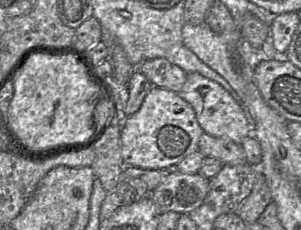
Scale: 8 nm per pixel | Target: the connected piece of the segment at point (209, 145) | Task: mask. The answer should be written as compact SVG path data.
M203 133L198 141L198 150L204 157L212 157L223 164L247 163L245 151L240 144L227 138L218 138Z

